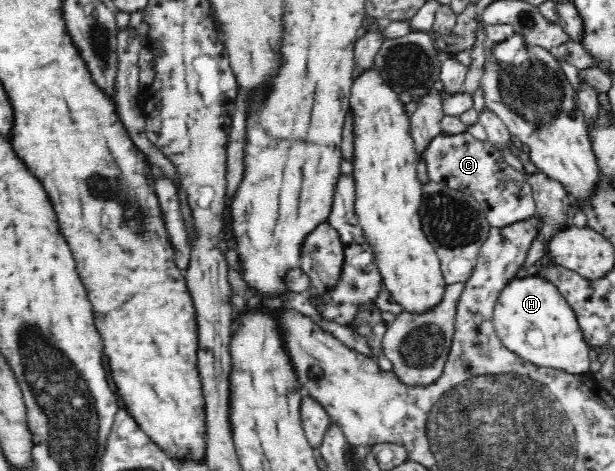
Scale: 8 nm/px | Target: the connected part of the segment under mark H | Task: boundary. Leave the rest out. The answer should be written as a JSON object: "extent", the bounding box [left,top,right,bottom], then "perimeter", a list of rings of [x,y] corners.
{"extent":[492,274,591,374],"perimeter":[[[534,274],[514,279],[500,292],[492,320],[502,344],[524,362],[570,374],[590,373],[591,346],[584,338],[572,307],[547,280]]]}

